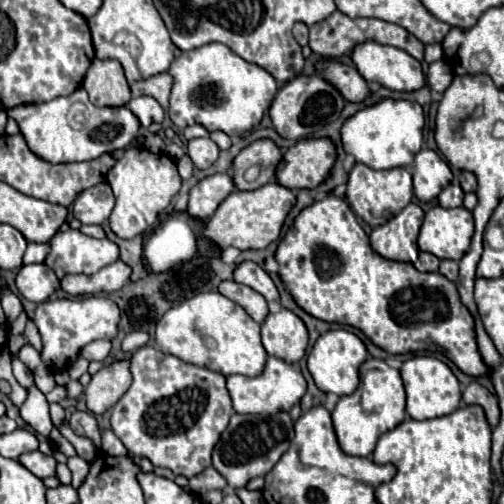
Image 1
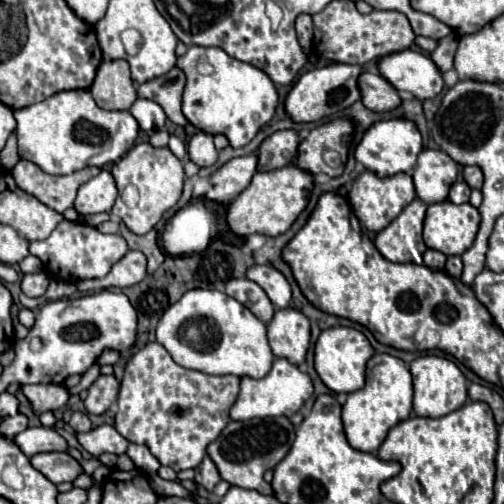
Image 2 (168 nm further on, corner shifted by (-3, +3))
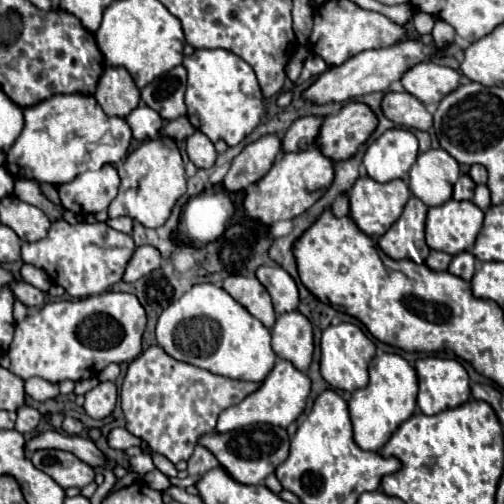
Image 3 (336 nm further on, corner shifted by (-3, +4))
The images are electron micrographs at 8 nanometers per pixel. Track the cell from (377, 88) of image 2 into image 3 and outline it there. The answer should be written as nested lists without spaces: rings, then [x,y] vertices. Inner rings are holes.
[[[387,91],[381,101],[381,111],[393,123],[399,123],[405,127],[427,131],[433,123],[427,107],[407,91]]]

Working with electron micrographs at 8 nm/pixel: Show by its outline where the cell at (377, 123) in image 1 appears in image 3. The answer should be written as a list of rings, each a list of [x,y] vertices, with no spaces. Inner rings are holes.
[[[387,129],[377,137],[363,155],[367,175],[377,183],[393,179],[407,181],[409,169],[417,159],[417,137],[409,129]]]

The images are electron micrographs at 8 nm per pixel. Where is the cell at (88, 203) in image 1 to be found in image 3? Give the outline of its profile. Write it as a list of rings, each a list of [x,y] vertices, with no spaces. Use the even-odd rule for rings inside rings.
[[[103,165],[99,171],[83,171],[71,183],[59,187],[59,197],[65,209],[77,215],[99,213],[117,197],[119,175],[113,165]]]

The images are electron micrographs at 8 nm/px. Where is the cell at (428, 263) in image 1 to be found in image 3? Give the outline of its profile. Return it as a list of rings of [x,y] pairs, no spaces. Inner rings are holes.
[[[431,251],[429,257],[427,257],[427,261],[425,261],[425,265],[427,265],[429,269],[433,269],[433,271],[445,271],[447,265],[449,265],[449,261],[451,261],[451,255],[449,255],[449,253]]]

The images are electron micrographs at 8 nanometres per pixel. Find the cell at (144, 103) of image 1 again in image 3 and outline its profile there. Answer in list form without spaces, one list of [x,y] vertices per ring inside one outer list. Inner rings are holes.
[[[139,103],[139,107],[133,109],[125,119],[133,131],[133,137],[139,141],[157,137],[163,127],[163,119],[159,117],[159,113],[145,103]]]

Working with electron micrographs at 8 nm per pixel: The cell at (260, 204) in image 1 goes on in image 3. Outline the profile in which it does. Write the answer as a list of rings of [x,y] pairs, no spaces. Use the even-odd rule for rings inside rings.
[[[319,149],[283,153],[273,167],[263,175],[255,185],[251,185],[243,199],[245,215],[263,223],[273,225],[281,219],[295,219],[305,213],[331,185],[333,181],[333,163]]]

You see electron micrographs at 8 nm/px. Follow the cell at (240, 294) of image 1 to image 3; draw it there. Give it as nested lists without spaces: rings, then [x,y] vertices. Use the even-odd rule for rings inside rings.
[[[227,277],[223,289],[241,303],[255,319],[259,319],[267,329],[275,325],[275,311],[267,289],[255,277]]]

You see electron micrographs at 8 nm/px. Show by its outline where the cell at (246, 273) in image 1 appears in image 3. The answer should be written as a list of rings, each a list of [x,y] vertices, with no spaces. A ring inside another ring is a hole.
[[[263,265],[263,267],[257,269],[255,275],[263,283],[263,287],[269,291],[277,315],[297,309],[299,291],[297,291],[297,285],[295,285],[293,277],[285,269],[281,269],[277,265],[275,267]]]

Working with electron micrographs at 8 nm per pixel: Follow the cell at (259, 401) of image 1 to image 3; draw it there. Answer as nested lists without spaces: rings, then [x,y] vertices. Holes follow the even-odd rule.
[[[279,359],[273,367],[273,371],[265,377],[265,381],[261,383],[261,387],[257,391],[253,391],[241,403],[225,409],[219,415],[215,431],[225,433],[225,431],[231,431],[231,429],[239,429],[243,425],[251,425],[251,423],[273,423],[273,425],[279,425],[279,427],[287,427],[305,409],[309,391],[311,391],[311,379],[303,371],[295,369],[291,361]]]

